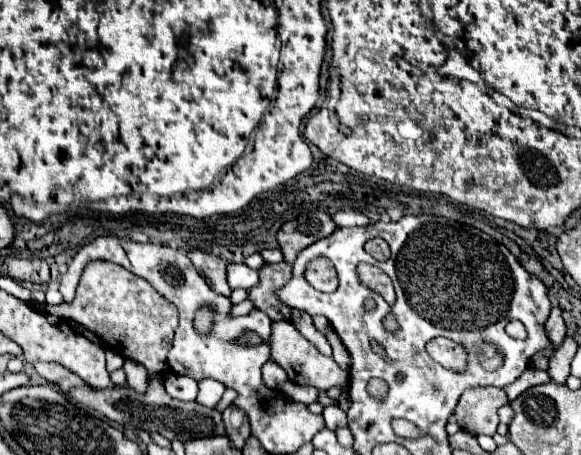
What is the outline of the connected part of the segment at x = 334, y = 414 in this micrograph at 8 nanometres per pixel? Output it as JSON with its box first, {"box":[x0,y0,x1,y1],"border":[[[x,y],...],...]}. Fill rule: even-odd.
{"box":[323,406,347,430],"border":[[[327,406],[323,410],[323,420],[329,430],[337,430],[337,428],[347,426],[347,414],[339,406]]]}

